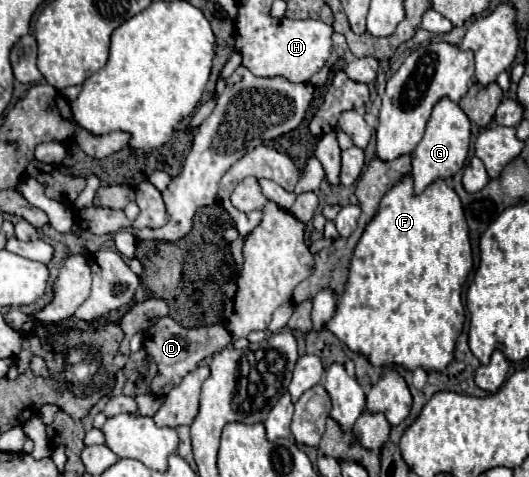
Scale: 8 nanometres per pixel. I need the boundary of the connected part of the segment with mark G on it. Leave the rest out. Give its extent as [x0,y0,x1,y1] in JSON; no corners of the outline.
[412,97,470,195]

